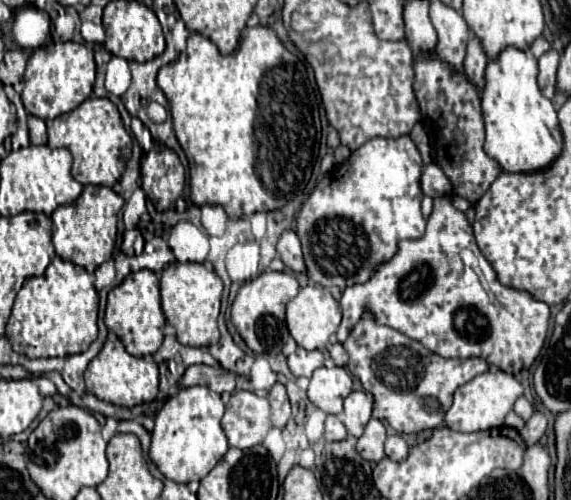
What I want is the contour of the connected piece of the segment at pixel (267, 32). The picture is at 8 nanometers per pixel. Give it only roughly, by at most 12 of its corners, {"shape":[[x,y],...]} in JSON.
{"shape":[[191,33],[159,71],[193,205],[281,209],[253,169],[257,85],[285,47]]}

